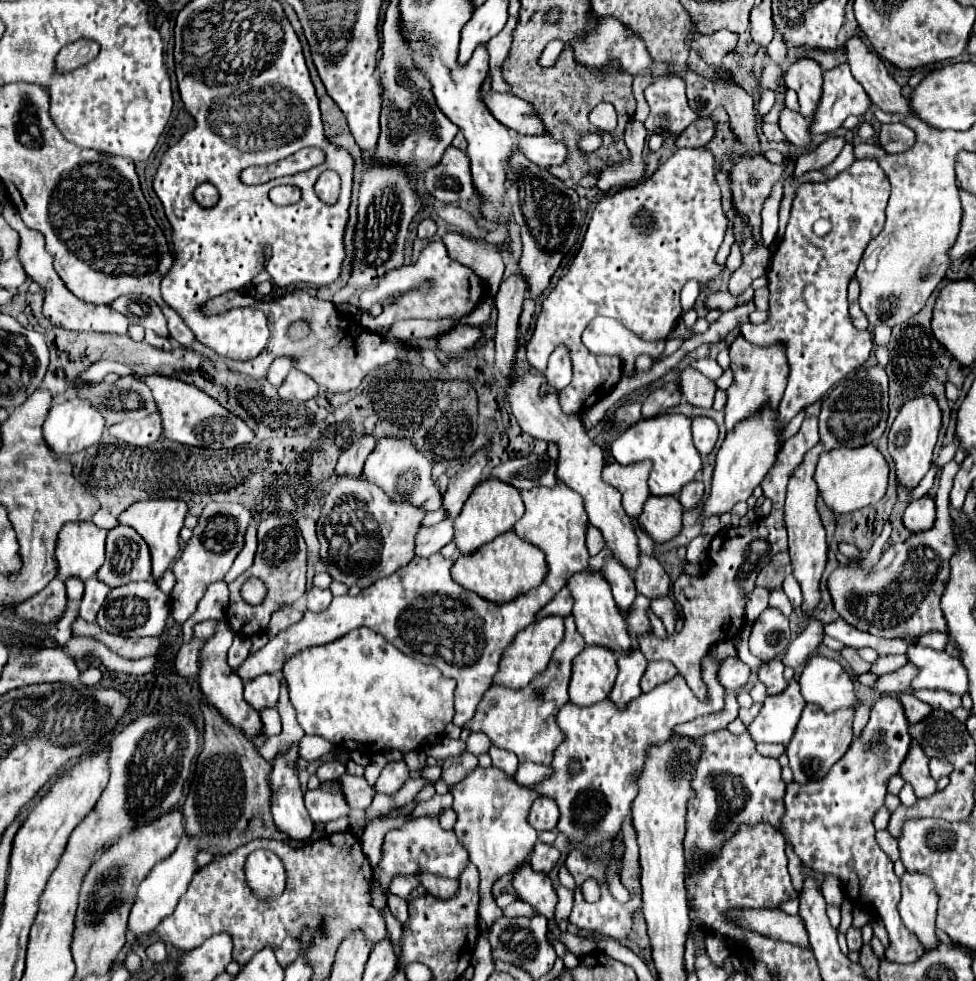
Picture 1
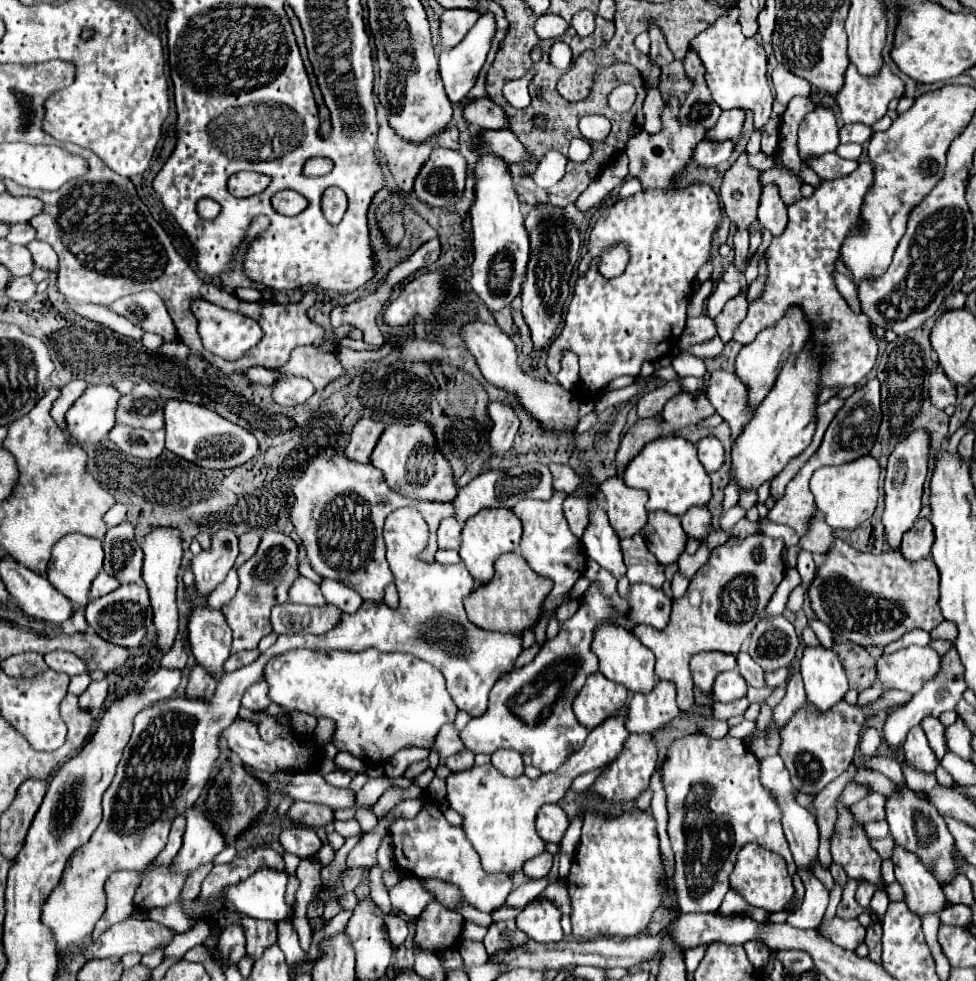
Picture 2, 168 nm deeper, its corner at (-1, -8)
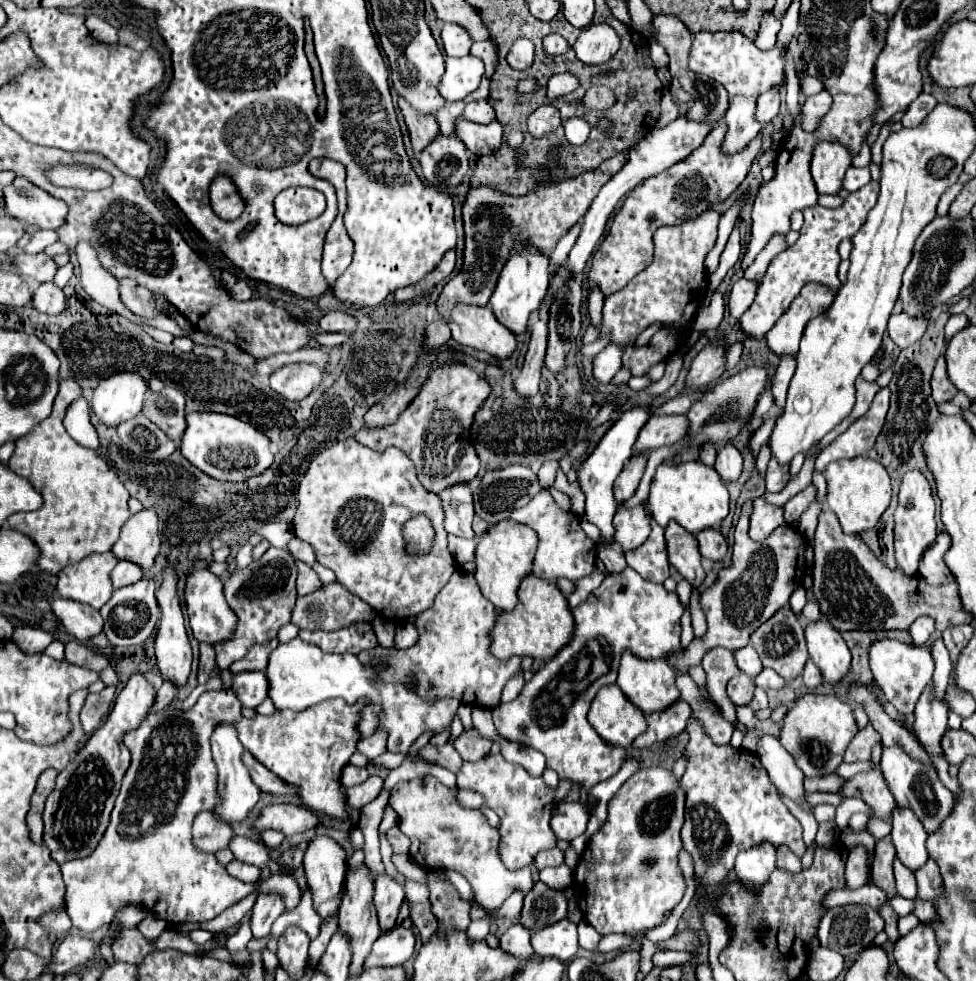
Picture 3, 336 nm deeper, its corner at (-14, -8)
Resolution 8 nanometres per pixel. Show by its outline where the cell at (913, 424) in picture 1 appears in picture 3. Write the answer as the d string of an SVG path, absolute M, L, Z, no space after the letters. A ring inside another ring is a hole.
M912 470L906 472L900 484L900 492L898 492L898 508L894 512L894 550L896 550L896 562L898 566L914 576L918 574L918 560L924 552L924 548L936 538L938 530L936 530L936 520L934 520L934 498L932 498L932 488L928 478L920 472L920 470Z

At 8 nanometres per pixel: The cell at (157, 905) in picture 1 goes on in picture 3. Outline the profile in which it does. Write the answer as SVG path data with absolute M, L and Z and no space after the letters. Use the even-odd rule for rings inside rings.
M222 724L216 728L216 732L212 734L212 754L214 754L214 762L218 766L218 796L220 796L220 804L216 804L216 808L212 810L214 816L228 824L234 826L236 822L242 822L248 818L250 810L256 806L258 798L260 798L260 790L258 786L250 780L248 776L248 768L244 768L244 762L240 760L244 752L244 746L238 740L238 732L232 724Z

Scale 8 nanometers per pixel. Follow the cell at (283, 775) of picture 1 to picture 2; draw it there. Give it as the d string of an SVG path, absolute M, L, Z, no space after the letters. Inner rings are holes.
M289 828L281 832L281 844L285 852L291 852L299 858L313 858L321 848L321 840L311 828Z

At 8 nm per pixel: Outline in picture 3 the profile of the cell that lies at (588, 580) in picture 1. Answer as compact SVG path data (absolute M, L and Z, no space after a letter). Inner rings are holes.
M624 652L620 660L616 684L620 684L622 692L642 712L660 712L680 698L680 690L676 688L676 674L666 660L640 660L638 656L632 656L632 652Z

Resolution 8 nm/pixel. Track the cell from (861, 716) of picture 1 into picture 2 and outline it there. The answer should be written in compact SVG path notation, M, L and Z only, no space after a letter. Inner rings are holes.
M851 764L849 770L839 776L837 780L833 780L823 792L819 792L815 796L813 808L815 808L815 818L817 818L817 826L819 826L819 860L825 868L829 868L831 864L831 836L835 832L835 822L837 822L837 798L841 794L841 790L849 784L849 780L855 776L857 768Z

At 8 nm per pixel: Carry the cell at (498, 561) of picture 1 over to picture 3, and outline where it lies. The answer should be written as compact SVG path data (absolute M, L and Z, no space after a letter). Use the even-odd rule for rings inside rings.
M528 574L518 588L518 604L512 612L498 612L492 628L492 656L506 660L510 656L532 656L548 662L562 646L570 642L574 618L568 600L554 582Z

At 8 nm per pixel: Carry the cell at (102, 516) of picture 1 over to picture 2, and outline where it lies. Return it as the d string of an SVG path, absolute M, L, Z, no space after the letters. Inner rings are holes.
M115 504L115 506L105 514L105 522L107 522L107 526L111 528L111 526L121 524L121 522L125 520L125 512L127 512L127 508L125 508L123 504Z

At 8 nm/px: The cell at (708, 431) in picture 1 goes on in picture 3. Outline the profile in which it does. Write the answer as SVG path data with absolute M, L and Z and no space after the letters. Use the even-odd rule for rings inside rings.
M724 444L722 448L718 448L714 468L724 482L738 480L738 476L742 472L742 454L738 452L738 448L734 444Z

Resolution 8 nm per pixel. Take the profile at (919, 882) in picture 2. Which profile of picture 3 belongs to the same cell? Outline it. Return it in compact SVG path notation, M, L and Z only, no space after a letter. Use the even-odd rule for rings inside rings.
M896 808L892 814L892 842L898 852L898 860L916 872L922 868L928 860L928 850L926 850L926 838L928 834L924 832L920 820L916 820L912 810L900 810Z

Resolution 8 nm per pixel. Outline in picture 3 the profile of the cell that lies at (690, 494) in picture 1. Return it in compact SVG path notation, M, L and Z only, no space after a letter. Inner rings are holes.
M706 528L704 532L698 532L696 534L696 540L698 540L698 548L700 548L700 554L708 560L720 560L724 558L726 554L726 538L722 536L720 530L714 530L714 528Z

